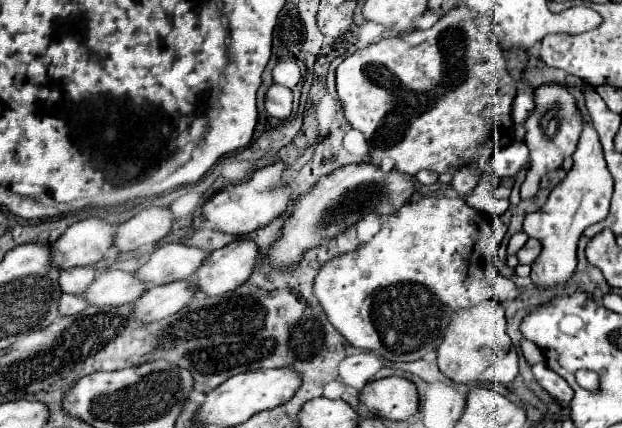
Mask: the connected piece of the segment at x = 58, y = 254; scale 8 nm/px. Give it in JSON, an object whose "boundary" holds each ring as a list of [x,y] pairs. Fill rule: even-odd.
{"boundary":[[[99,216],[71,224],[65,234],[51,244],[53,266],[65,270],[97,264],[113,248],[113,232],[117,232],[117,224]]]}

